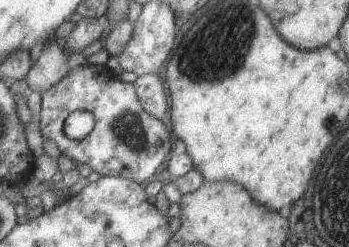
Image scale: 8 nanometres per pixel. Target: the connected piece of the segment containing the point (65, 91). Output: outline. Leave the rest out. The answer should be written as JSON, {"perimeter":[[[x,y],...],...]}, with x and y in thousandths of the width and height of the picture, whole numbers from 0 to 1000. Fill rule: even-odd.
{"perimeter":[[[301,263],[226,267],[209,283],[158,356],[135,364],[120,385],[117,453],[112,462],[115,522],[126,563],[160,571],[178,623],[229,664],[255,668],[289,717],[355,717],[384,737],[421,745],[453,721],[456,692],[496,583],[490,543],[467,486],[427,462],[410,433],[407,405],[381,336],[352,332]],[[221,445],[255,445],[272,470],[272,522],[235,567],[212,567],[189,543],[189,494]]]}

